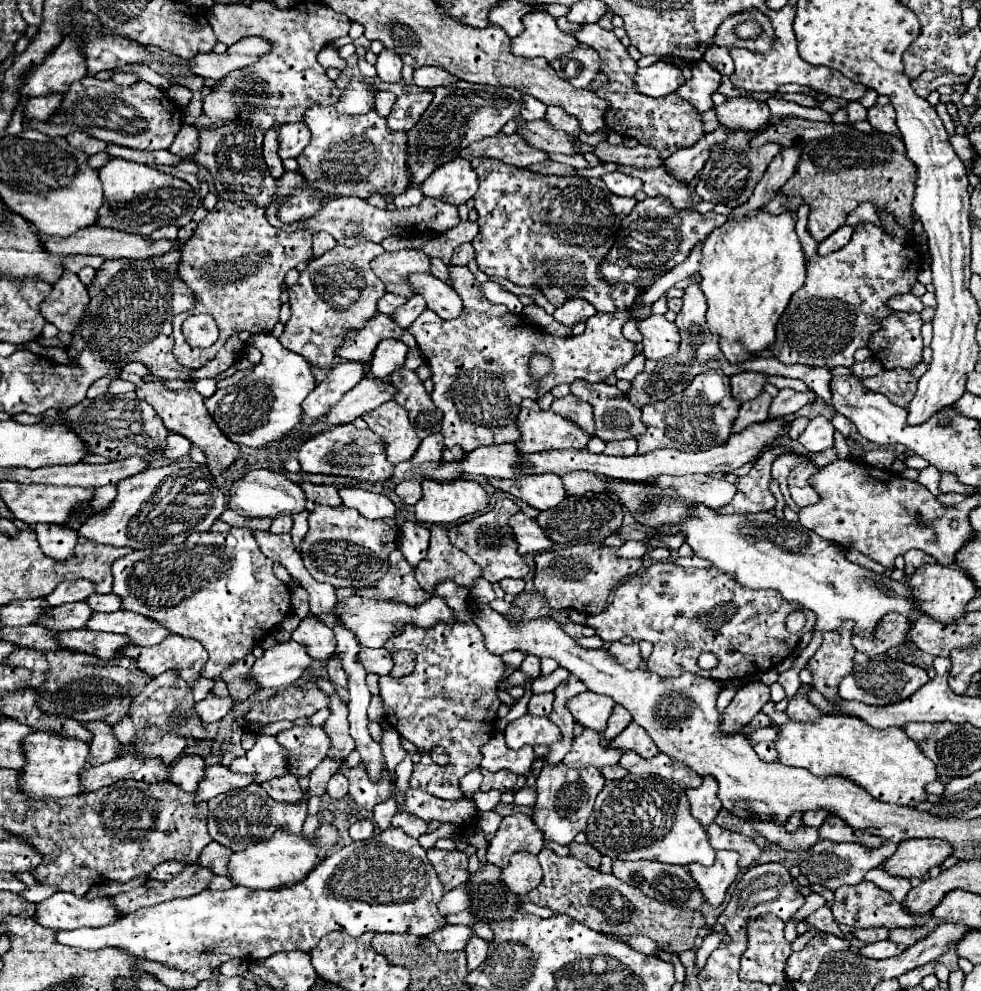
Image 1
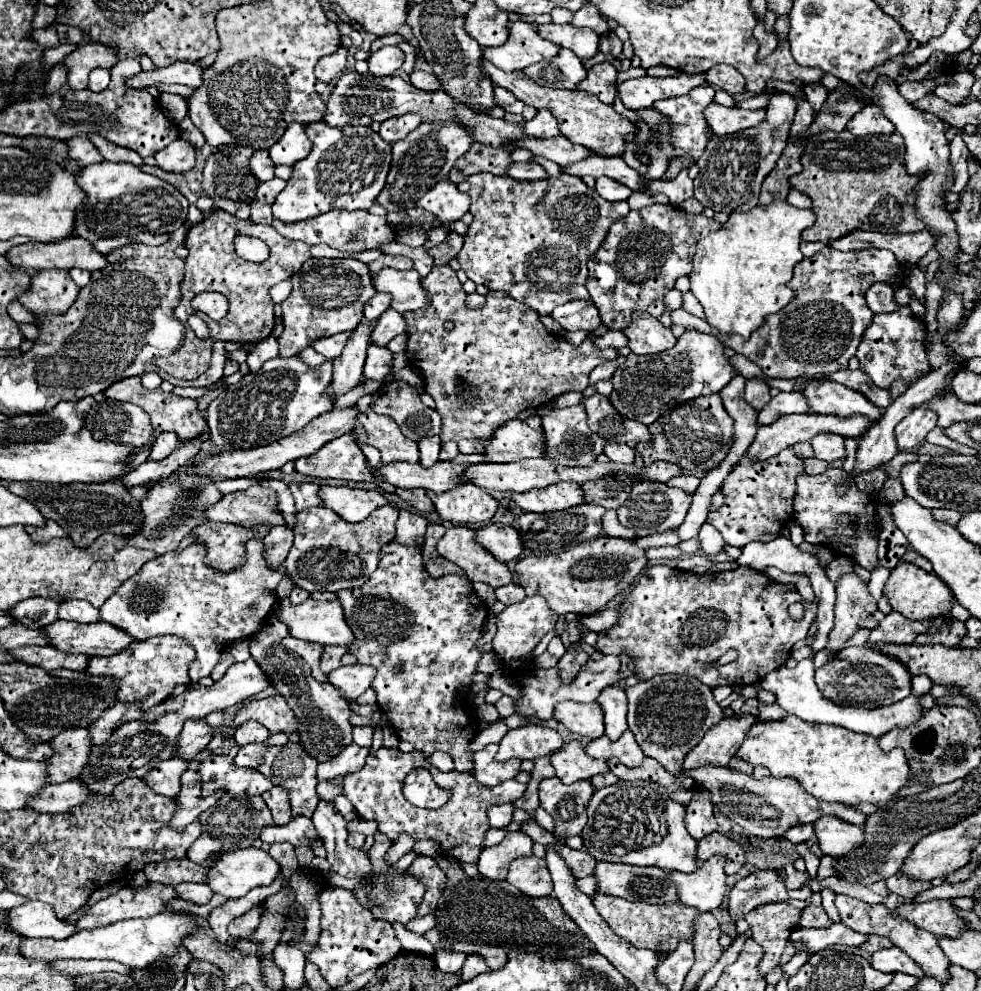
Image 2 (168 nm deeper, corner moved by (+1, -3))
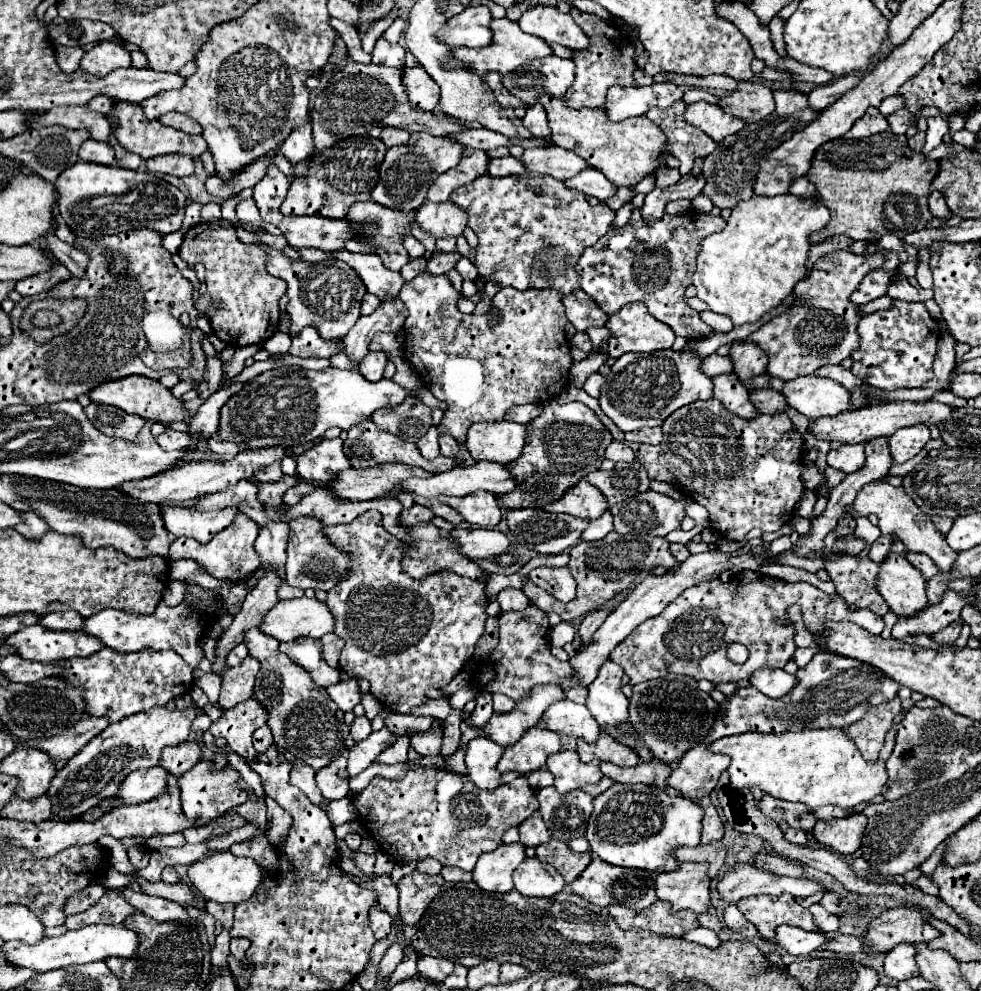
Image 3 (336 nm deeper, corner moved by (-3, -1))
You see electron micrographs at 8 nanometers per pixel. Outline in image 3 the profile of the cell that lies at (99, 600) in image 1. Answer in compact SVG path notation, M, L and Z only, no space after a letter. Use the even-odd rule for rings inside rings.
M66 610L66 612L52 612L40 618L38 622L40 626L48 628L48 630L56 630L56 632L64 632L64 630L80 630L80 624L84 624L82 616L76 616L76 612Z

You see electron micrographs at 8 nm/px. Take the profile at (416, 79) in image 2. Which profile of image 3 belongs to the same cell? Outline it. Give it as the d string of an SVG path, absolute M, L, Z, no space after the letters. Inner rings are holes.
M404 68L402 70L402 84L406 88L408 102L414 110L430 112L438 104L440 88L432 84L432 78L424 72L424 68Z

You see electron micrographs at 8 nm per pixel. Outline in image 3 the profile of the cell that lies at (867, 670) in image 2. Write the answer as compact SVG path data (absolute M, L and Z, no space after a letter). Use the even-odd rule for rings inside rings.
M830 652L814 654L810 664L798 668L794 676L796 686L782 698L770 698L754 686L736 688L732 696L718 704L716 720L700 742L710 744L718 738L736 736L744 732L780 734L810 728L844 728L848 724L858 722L864 716L866 708L876 706L884 700L892 700L900 690L894 680L888 680L870 664L860 664L860 660L848 660L844 656L832 656Z

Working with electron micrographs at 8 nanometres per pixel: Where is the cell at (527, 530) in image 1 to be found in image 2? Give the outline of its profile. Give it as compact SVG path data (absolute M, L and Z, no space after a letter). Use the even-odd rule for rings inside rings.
M486 524L478 528L476 538L486 550L492 550L492 554L500 558L500 562L512 562L524 552L524 540L520 536L520 530L510 524Z

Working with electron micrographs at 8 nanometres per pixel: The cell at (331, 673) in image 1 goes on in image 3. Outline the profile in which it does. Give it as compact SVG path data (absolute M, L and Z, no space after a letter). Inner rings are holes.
M330 632L330 634L322 636L320 642L322 642L322 656L324 656L324 660L330 666L338 668L338 656L340 656L340 652L344 648L344 640L340 636L336 636L334 632Z

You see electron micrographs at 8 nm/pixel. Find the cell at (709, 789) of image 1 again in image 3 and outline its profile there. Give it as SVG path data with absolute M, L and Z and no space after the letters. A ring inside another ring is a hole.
M702 798L700 806L704 808L704 820L702 820L702 836L700 836L700 844L710 844L714 840L722 840L724 836L724 826L722 820L714 808L714 804L710 802L710 798Z

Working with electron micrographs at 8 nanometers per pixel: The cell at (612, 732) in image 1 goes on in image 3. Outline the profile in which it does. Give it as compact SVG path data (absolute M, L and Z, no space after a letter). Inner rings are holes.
M608 660L608 664L600 668L598 678L588 686L586 706L600 726L622 724L628 720L628 700L622 694L620 684L622 676L622 668Z

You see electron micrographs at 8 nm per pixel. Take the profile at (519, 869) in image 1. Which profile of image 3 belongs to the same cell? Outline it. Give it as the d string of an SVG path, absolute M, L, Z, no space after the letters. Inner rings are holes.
M536 856L526 858L516 870L514 870L514 888L522 896L554 896L562 892L566 886L564 878L552 868L550 864L540 862Z

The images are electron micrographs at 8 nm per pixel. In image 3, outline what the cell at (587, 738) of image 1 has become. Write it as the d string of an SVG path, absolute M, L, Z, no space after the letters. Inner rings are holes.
M574 750L556 752L546 760L546 768L554 776L554 788L560 794L568 794L576 788L582 788L584 784L596 784L602 778L598 766L598 760L592 760L588 764L580 762Z

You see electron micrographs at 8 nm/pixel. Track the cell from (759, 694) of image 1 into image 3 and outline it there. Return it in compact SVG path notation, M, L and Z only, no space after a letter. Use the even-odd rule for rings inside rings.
M698 744L688 750L680 760L678 768L672 770L666 784L676 788L682 798L700 802L702 796L708 796L720 774L728 768L728 756L708 752L706 744Z

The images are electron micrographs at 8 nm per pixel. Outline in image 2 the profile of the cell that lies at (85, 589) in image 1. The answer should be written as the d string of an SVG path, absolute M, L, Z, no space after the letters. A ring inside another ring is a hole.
M26 598L24 602L18 602L10 614L24 622L26 626L48 626L58 620L58 608L60 602L52 598Z

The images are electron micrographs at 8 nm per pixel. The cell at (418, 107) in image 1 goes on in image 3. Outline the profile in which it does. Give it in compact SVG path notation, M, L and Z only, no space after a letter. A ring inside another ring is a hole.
M382 128L380 140L390 148L390 146L404 146L410 140L410 132L398 130L398 128Z

